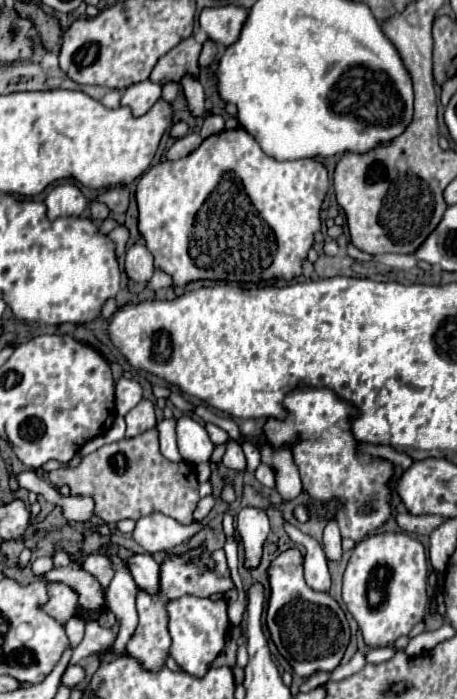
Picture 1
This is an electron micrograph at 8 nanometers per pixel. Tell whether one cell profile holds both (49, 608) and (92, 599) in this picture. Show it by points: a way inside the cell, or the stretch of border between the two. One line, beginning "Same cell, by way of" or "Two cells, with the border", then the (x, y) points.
Two cells, with the border (47, 583), (63, 582), (76, 590), (79, 594), (80, 606), (83, 608), (83, 612), (79, 613), (78, 616)

